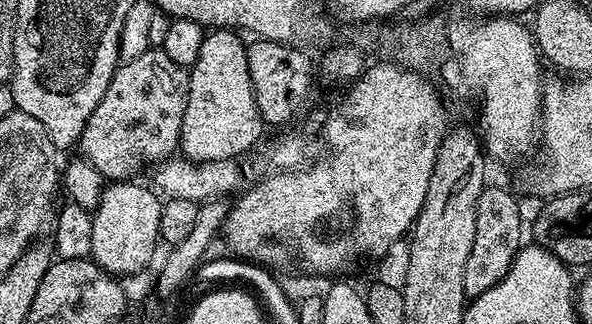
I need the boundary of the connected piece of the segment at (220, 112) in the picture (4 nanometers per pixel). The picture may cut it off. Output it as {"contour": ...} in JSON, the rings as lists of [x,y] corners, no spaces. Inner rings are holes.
{"contour":[[[214,28],[207,33],[204,44],[200,44],[200,56],[196,56],[193,66],[189,67],[190,87],[188,88],[188,104],[184,108],[184,124],[182,125],[182,141],[180,150],[191,162],[215,162],[216,160],[238,160],[245,150],[250,150],[258,142],[258,137],[264,131],[264,123],[260,116],[260,108],[256,104],[256,96],[252,92],[252,76],[248,74],[247,43],[241,42],[239,35],[230,28]]]}

